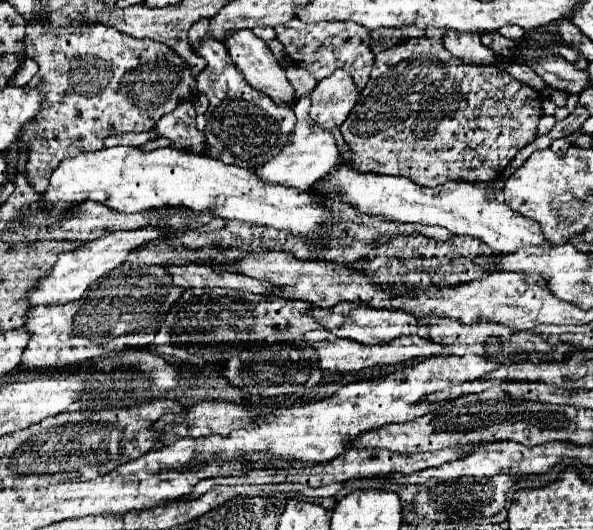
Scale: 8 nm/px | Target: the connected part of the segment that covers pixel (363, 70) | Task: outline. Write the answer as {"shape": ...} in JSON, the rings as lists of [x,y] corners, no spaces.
{"shape":[[[293,18],[289,24],[277,26],[275,32],[277,32],[277,40],[285,46],[285,52],[289,54],[293,64],[313,74],[317,82],[333,74],[335,70],[345,68],[345,72],[353,78],[353,82],[359,88],[365,88],[375,60],[375,54],[371,50],[371,30],[367,30],[365,26],[359,26],[355,22],[305,24],[299,18]]]}

